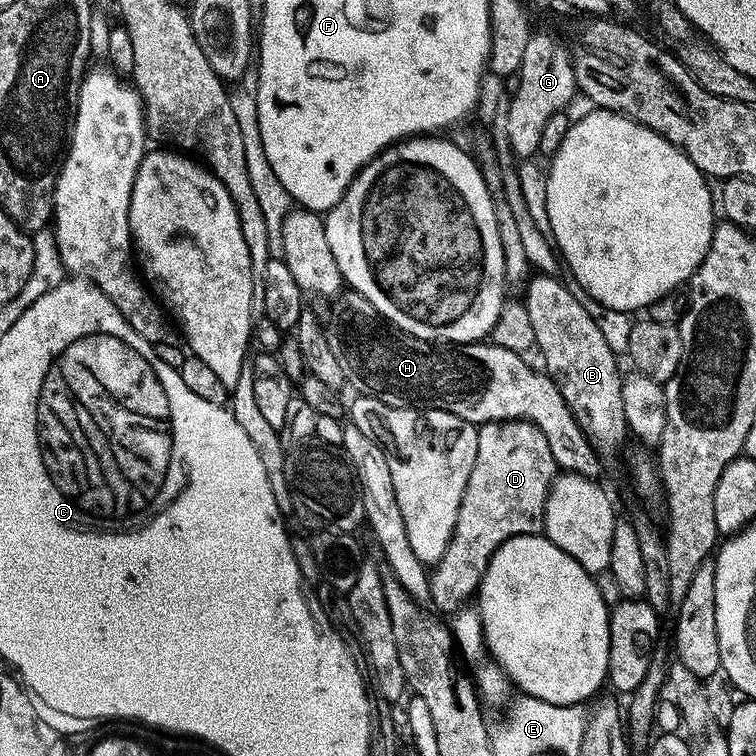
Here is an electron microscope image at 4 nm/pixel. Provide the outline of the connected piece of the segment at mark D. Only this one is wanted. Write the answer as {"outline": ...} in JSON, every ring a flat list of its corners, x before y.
{"outline":[[501,422,498,424,485,424,480,428,480,437,478,438,478,458,474,462,474,470,470,474,470,482,466,486,466,494,462,498,462,506,458,510,458,524,454,526,454,538,450,542,450,546,446,550,446,554,442,558,442,562,435,565,434,571,431,573,432,582,432,598,431,603,437,604,442,611,447,614,455,614,469,603,468,600,477,595,480,590,480,584,486,578,486,570,490,570,490,562,494,558,494,554,498,554,498,550,506,542,510,542,519,536,539,536,545,531,545,508,547,506,548,494,552,489,552,483,558,476,558,469,554,462,554,454,550,442,546,438,546,434,539,428,529,422]]}

